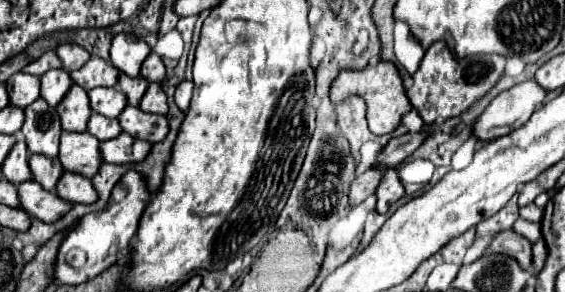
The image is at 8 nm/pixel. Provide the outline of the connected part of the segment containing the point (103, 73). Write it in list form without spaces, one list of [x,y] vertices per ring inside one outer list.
[[[91,57],[79,71],[71,73],[71,79],[87,91],[95,87],[113,87],[117,77],[119,69],[113,69],[113,65],[101,57]]]

